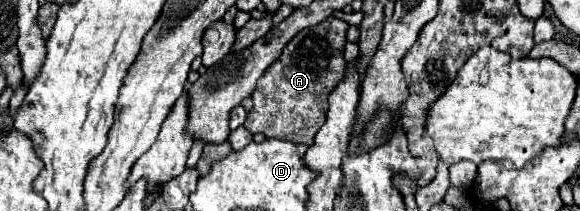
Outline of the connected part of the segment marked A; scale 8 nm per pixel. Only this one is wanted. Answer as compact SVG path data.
M328 16L316 26L310 26L282 50L282 56L264 72L252 92L254 108L248 112L244 128L252 134L262 132L266 138L312 144L316 132L326 120L328 96L346 76L344 44L348 22Z

